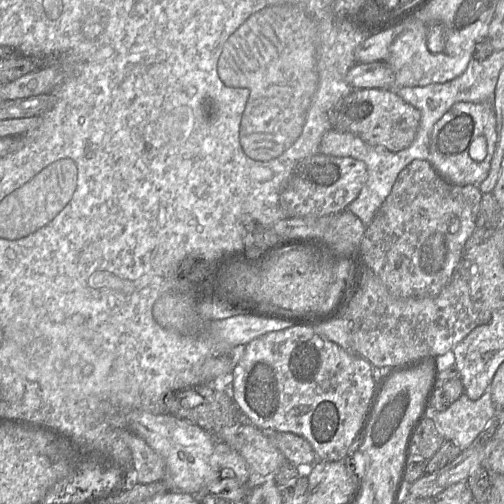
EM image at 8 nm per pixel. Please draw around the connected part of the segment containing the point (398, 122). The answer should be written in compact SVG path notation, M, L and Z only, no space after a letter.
M360 88L353 89L331 109L329 120L333 130L350 132L371 145L398 152L409 147L414 141L421 120L421 112L405 102L393 89Z

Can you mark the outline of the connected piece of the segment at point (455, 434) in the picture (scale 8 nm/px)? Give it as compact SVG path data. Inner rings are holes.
M487 390L477 400L471 400L466 394L462 394L446 410L435 412L428 409L425 416L435 421L445 440L452 441L462 450L466 450L473 445L497 412Z

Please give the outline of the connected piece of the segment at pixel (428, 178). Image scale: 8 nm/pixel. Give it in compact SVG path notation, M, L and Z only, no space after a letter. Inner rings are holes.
M414 160L399 173L391 193L366 227L360 257L393 296L435 297L450 282L464 245L477 227L482 196L477 185L452 184L428 160Z

